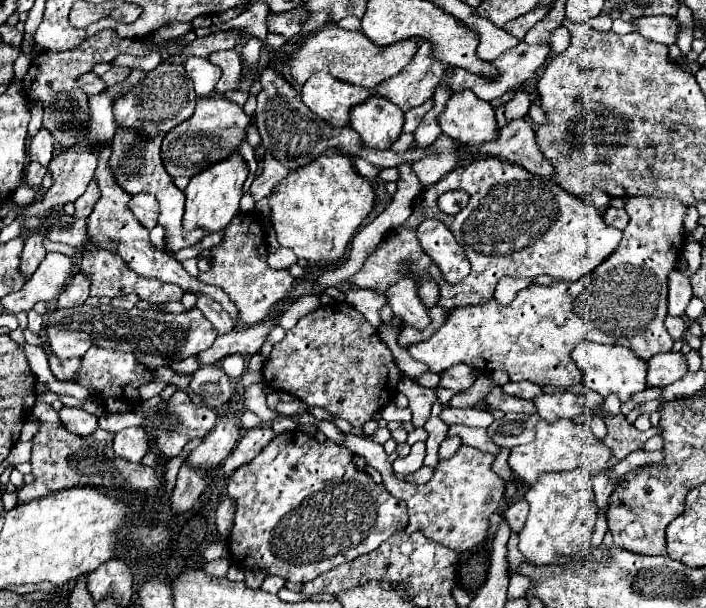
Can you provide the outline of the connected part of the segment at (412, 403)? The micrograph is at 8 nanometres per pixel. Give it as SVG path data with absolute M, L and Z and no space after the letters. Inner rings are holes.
M403 377L401 383L399 383L399 391L403 395L407 395L409 399L409 409L413 413L413 425L415 427L421 427L433 407L433 403L437 401L437 393L433 387L419 387L419 385L413 385L413 379L409 377Z

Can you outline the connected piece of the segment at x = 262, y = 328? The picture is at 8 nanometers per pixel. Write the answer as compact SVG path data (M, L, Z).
M273 315L259 325L251 325L241 331L233 329L229 335L217 337L211 349L205 349L197 355L197 361L201 365L215 365L217 361L221 361L229 355L235 355L235 353L243 355L243 357L255 355L261 349L265 335L271 331L271 319L273 319Z

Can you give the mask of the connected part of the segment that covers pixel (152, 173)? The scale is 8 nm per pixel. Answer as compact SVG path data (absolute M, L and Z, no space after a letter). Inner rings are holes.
M117 131L115 139L111 141L111 157L109 157L109 167L115 175L117 185L127 191L129 195L137 193L151 193L159 201L159 219L157 223L165 227L167 235L167 249L183 249L183 247L193 247L201 243L203 237L211 235L211 231L203 231L201 227L195 231L183 231L183 207L185 207L185 193L173 183L173 179L167 175L159 149L161 149L163 135L155 135L155 139L143 139L143 135L135 135L135 131Z

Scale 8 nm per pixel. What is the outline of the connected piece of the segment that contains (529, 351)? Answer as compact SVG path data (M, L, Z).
M635 196L627 199L625 211L631 219L623 229L623 239L617 251L595 271L571 283L529 285L507 307L501 307L495 299L475 307L457 307L429 341L409 347L411 357L425 363L431 373L467 363L479 371L505 369L511 381L573 387L583 381L583 373L575 367L571 351L585 339L627 347L643 361L649 361L655 353L671 351L673 339L663 325L667 317L667 275L677 267L685 247L683 219L687 205L675 199Z

